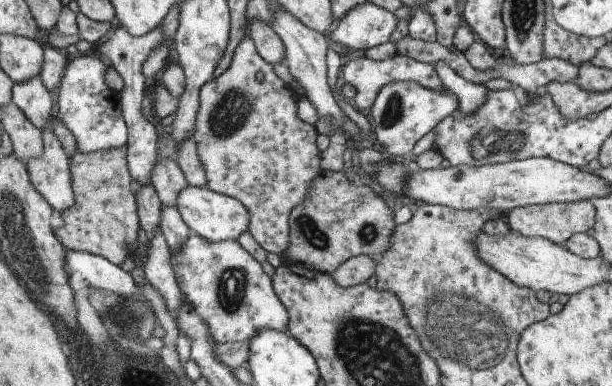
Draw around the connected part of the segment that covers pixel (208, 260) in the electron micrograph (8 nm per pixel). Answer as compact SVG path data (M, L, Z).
M192 233L178 251L170 253L170 265L172 265L178 289L182 291L186 303L208 325L208 333L212 335L216 344L247 342L250 341L250 337L268 329L287 332L288 313L274 294L270 277L236 241L212 243Z

